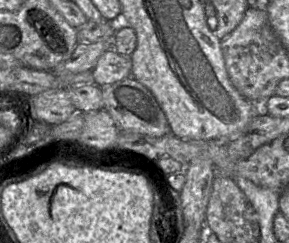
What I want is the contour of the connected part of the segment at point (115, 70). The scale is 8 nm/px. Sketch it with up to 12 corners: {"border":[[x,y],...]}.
{"border":[[111,48],[92,70],[94,83],[130,77],[131,58]]}

